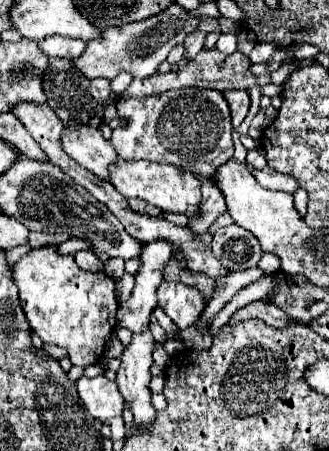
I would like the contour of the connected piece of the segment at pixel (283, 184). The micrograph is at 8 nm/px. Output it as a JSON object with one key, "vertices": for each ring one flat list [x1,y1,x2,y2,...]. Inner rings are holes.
{"vertices":[[263,167,263,169,253,169,251,171,253,177,257,179,257,183,265,189,275,189,275,191,287,191,287,193,295,193,299,183,291,177,291,175,283,175,277,173,271,167]]}

